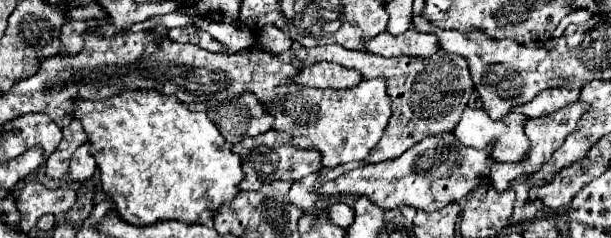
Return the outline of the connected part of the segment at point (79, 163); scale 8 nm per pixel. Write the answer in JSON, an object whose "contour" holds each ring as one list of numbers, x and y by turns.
{"contour":[[84,143,80,145,74,155,72,155,72,161,70,161,70,173,68,177,72,181,88,181,96,171,96,161,90,153,90,143]]}

